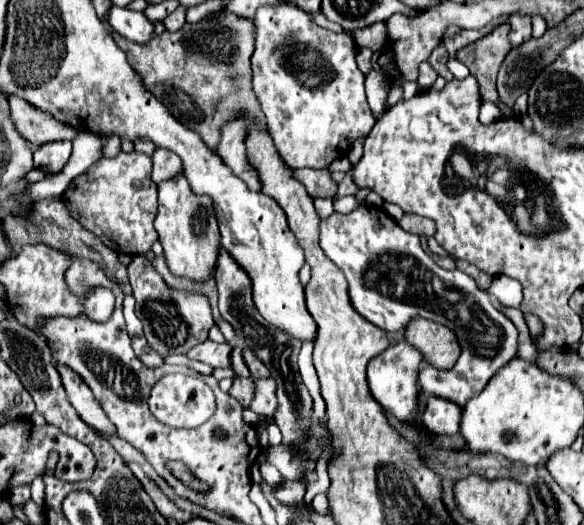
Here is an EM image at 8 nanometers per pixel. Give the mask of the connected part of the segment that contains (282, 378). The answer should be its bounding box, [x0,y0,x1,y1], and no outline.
[215,247,313,449]

